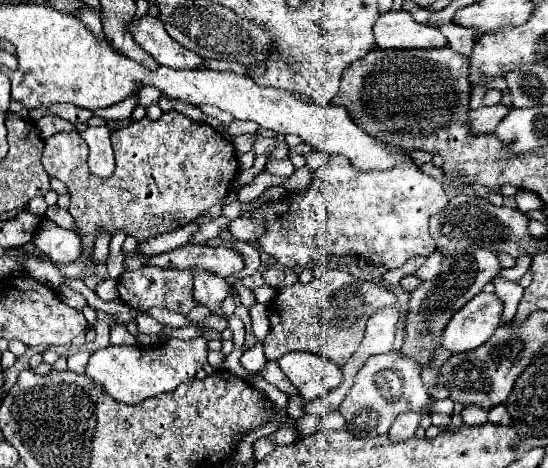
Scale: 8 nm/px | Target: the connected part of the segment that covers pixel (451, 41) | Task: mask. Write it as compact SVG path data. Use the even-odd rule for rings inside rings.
M446 23L440 27L442 35L448 37L448 45L460 53L460 55L470 55L472 53L472 47L474 47L474 41L476 41L476 33L472 29L466 29L466 27L460 27L460 25L454 25L454 23Z

